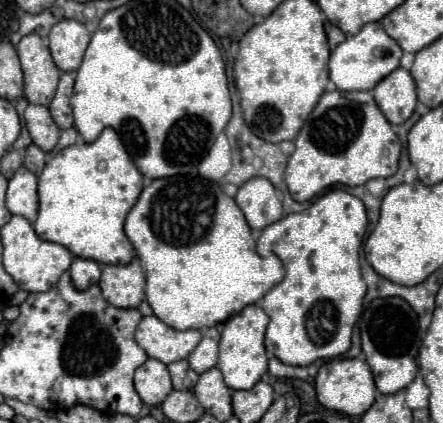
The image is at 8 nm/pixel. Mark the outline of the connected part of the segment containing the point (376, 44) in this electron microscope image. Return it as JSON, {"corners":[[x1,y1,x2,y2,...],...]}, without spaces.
{"corners":[[368,23,356,35,346,37,346,41,330,53,330,79,340,91,372,89,380,79,390,75,400,65,400,57,400,45,388,37,388,33,384,33,384,27,380,23]]}

